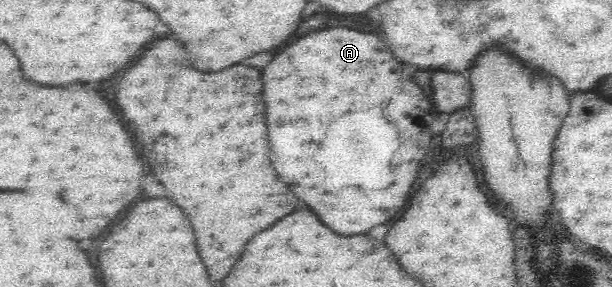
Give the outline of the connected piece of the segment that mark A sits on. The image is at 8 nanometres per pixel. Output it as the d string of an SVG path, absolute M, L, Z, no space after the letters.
M347 28L321 30L295 40L273 56L261 72L261 82L273 168L331 230L337 234L361 234L371 226L385 224L403 208L417 178L419 162L431 142L434 115L431 116L432 101L425 98L417 86L411 86L411 80L403 72L403 64L393 58L389 46L375 34Z

